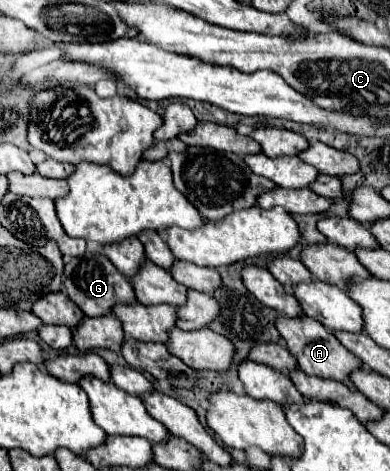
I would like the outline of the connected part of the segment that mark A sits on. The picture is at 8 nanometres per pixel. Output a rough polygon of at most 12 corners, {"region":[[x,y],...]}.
{"region":[[278,315],[278,333],[308,375],[346,383],[362,367],[332,331]]}

